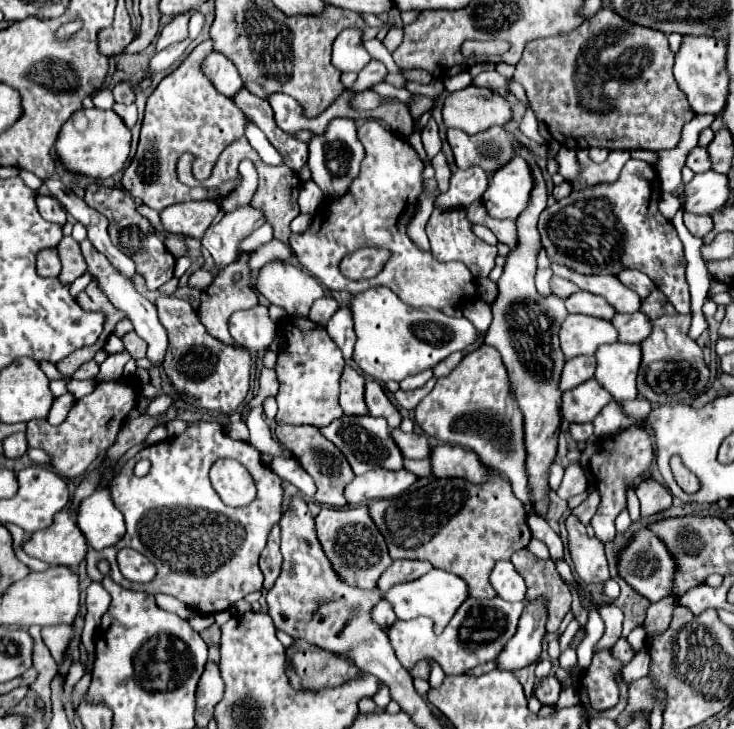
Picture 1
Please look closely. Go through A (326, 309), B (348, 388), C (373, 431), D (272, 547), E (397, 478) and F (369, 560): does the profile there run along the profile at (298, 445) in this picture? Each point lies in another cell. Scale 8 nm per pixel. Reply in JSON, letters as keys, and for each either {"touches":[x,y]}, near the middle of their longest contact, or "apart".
{"A":"apart","B":"apart","C":{"touches":[339,449]},"D":"apart","E":{"touches":[343,491]},"F":{"touches":[334,507]}}

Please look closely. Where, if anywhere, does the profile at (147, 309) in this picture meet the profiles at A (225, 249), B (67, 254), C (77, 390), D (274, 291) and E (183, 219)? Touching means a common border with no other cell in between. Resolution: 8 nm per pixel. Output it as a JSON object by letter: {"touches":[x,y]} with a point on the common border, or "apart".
{"A":"apart","B":{"touches":[83,257]},"C":"apart","D":"apart","E":"apart"}

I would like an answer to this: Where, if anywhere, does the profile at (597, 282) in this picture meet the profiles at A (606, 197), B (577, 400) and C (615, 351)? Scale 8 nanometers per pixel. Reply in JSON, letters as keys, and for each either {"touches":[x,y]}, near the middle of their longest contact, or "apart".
{"A":{"touches":[581,272]},"B":"apart","C":"apart"}

